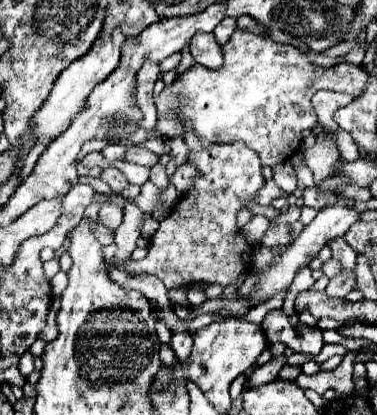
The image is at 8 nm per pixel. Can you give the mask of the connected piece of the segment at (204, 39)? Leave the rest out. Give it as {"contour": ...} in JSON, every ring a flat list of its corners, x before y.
{"contour":[[196,33,190,41,190,53,198,65,204,65,208,69,222,67,222,47,216,43,212,33]]}

